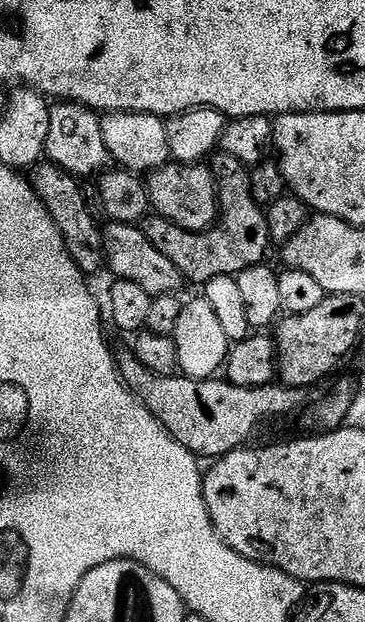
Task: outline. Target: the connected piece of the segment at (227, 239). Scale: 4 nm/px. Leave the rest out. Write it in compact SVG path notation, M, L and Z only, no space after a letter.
M214 154L211 159L213 178L217 180L217 222L208 231L191 232L179 229L160 217L144 220L147 241L171 261L185 281L203 285L215 277L237 276L248 267L260 267L271 248L265 211L251 197L249 171L235 157Z

